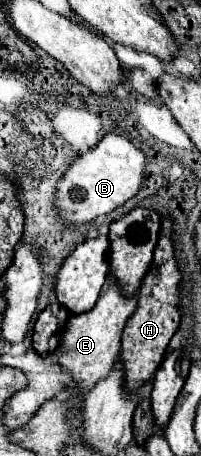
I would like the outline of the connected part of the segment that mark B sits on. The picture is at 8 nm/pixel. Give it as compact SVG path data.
M107 133L97 147L81 155L57 185L55 205L67 223L89 223L135 197L147 179L147 155L123 135Z

